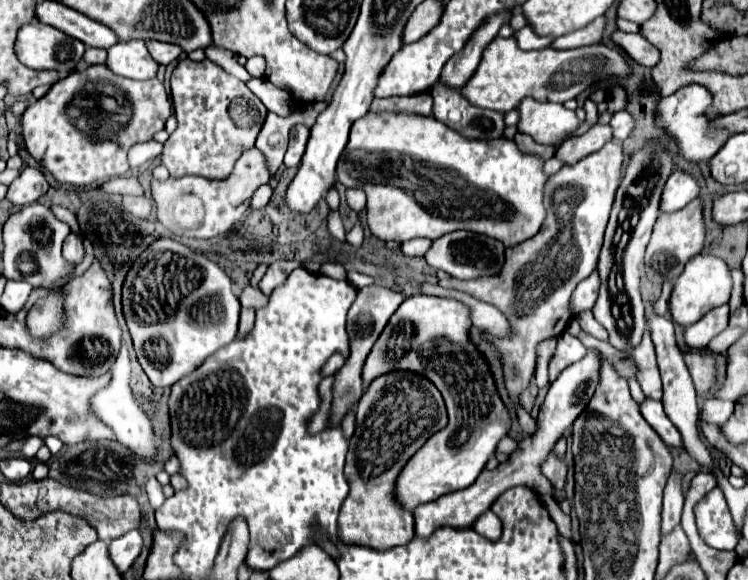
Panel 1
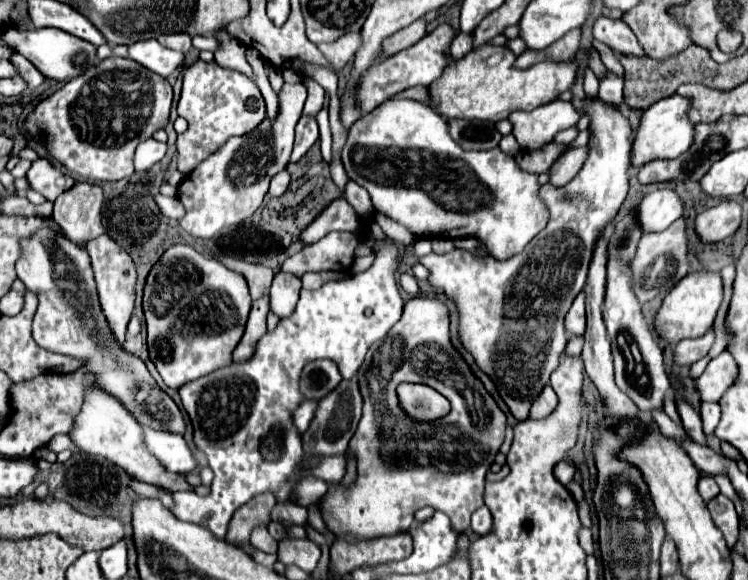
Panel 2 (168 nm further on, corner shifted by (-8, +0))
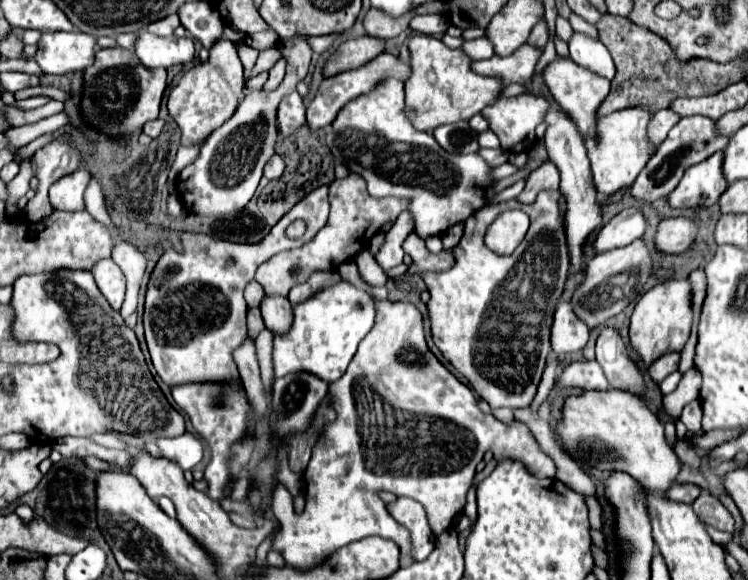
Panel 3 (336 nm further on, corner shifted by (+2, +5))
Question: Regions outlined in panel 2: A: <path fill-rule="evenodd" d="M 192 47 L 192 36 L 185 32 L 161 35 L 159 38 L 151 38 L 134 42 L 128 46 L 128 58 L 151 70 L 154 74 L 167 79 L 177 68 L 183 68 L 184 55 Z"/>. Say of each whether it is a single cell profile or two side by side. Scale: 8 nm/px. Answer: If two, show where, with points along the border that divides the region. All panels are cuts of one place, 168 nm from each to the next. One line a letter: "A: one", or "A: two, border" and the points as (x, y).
A: two, border (156, 39), (165, 47), (179, 51), (183, 55)

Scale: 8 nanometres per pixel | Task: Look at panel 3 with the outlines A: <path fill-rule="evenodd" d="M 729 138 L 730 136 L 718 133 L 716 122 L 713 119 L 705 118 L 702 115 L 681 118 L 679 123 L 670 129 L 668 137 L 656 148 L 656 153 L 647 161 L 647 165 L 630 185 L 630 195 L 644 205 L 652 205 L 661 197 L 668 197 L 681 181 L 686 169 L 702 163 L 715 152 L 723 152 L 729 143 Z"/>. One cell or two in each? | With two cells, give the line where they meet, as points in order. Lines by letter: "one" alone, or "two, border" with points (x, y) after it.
A: one

